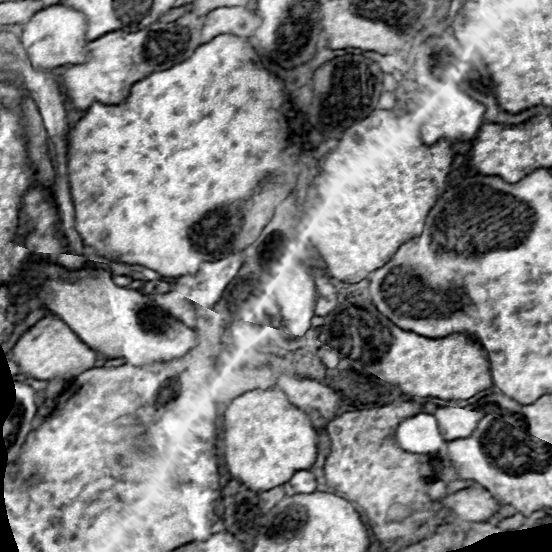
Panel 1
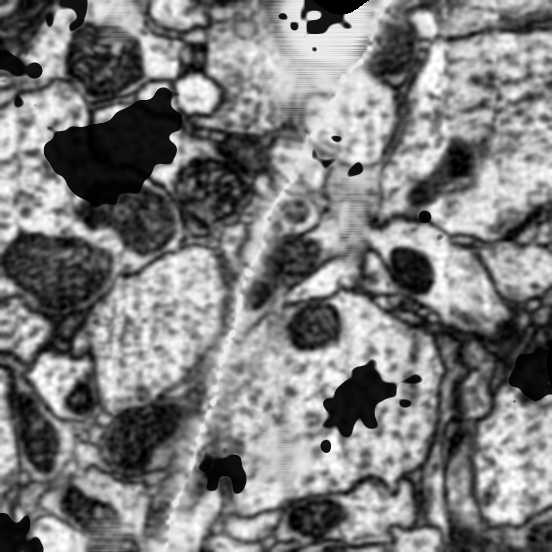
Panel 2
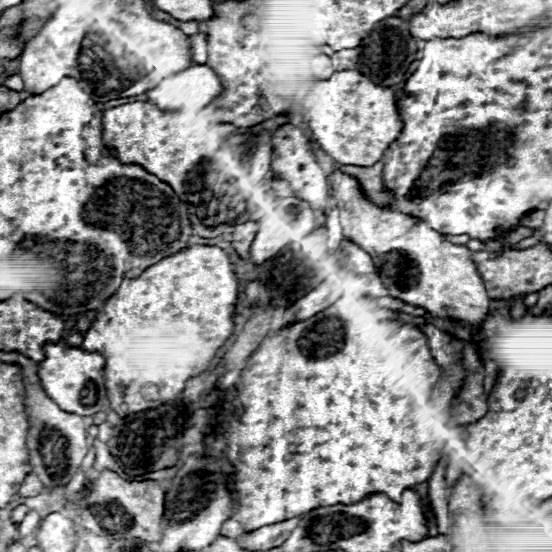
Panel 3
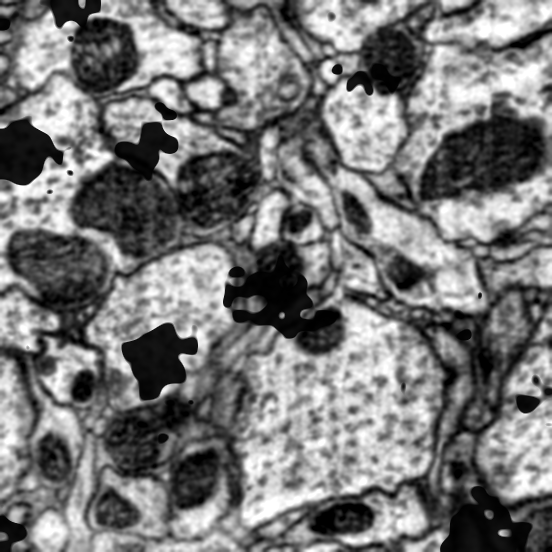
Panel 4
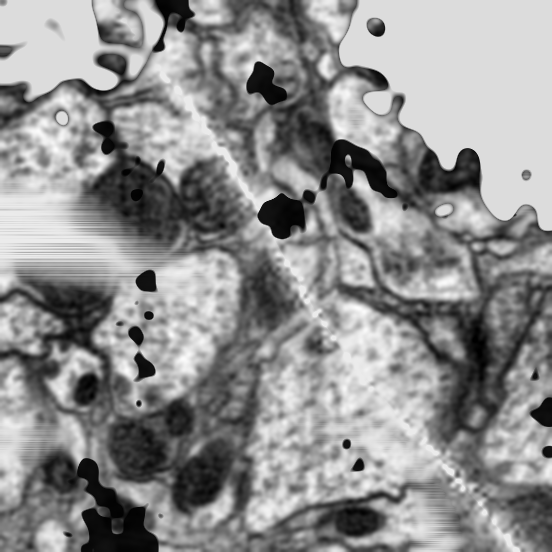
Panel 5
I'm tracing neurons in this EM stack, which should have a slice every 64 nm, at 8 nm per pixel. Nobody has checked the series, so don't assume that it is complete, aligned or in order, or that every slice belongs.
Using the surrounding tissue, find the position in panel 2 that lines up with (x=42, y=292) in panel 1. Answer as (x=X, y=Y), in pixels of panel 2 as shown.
(x=512, y=328)

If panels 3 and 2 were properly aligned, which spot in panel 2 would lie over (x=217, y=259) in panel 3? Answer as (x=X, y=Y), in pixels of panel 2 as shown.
(x=210, y=261)

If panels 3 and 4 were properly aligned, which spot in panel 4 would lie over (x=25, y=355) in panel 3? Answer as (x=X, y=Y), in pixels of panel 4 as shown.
(x=20, y=350)

